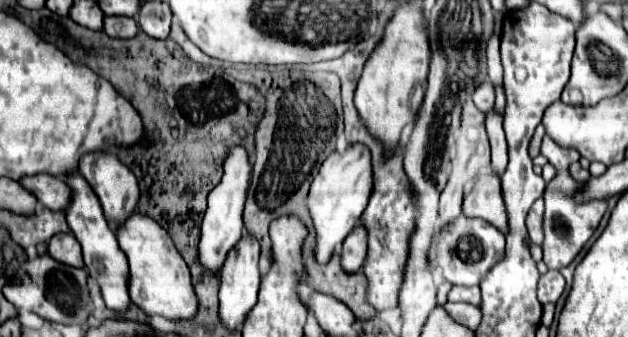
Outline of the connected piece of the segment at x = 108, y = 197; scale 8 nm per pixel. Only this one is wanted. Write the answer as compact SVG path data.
M88 153L88 155L84 155L80 161L80 173L88 181L88 185L96 193L96 197L100 199L106 221L114 229L118 229L130 217L130 213L134 213L136 203L140 199L140 189L138 189L138 181L136 181L134 173L110 153Z

